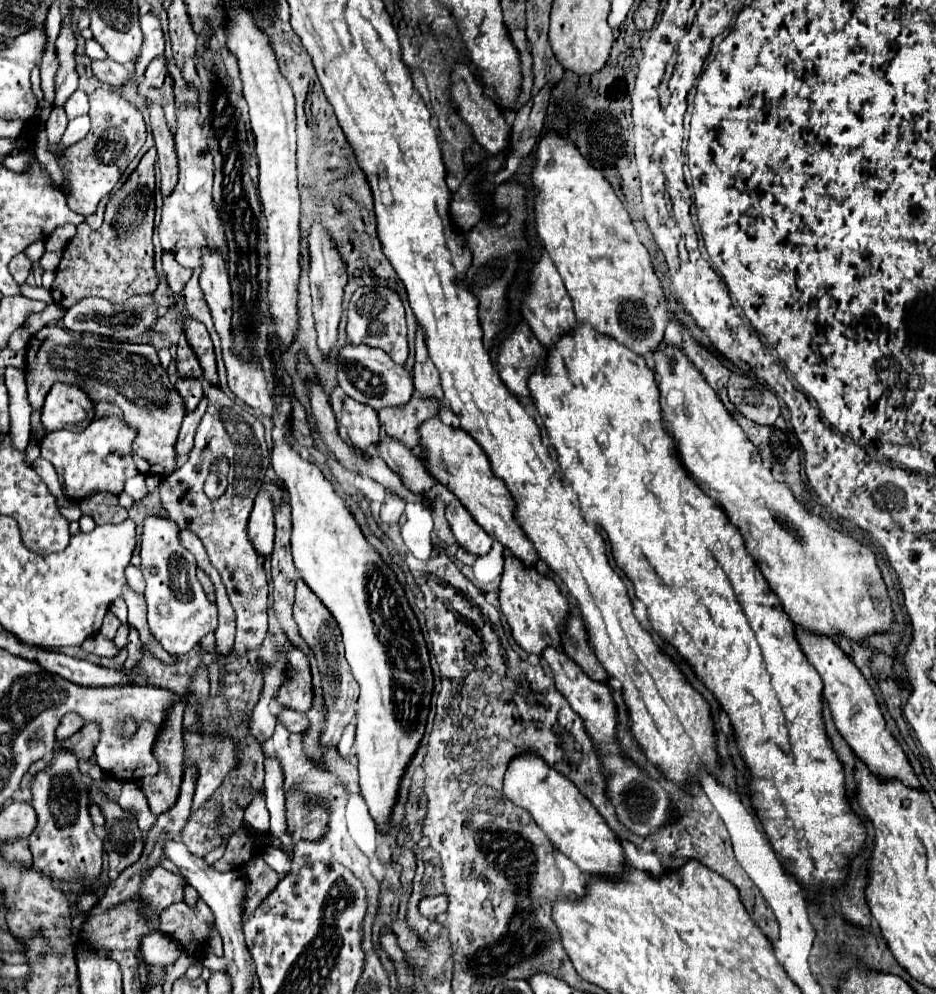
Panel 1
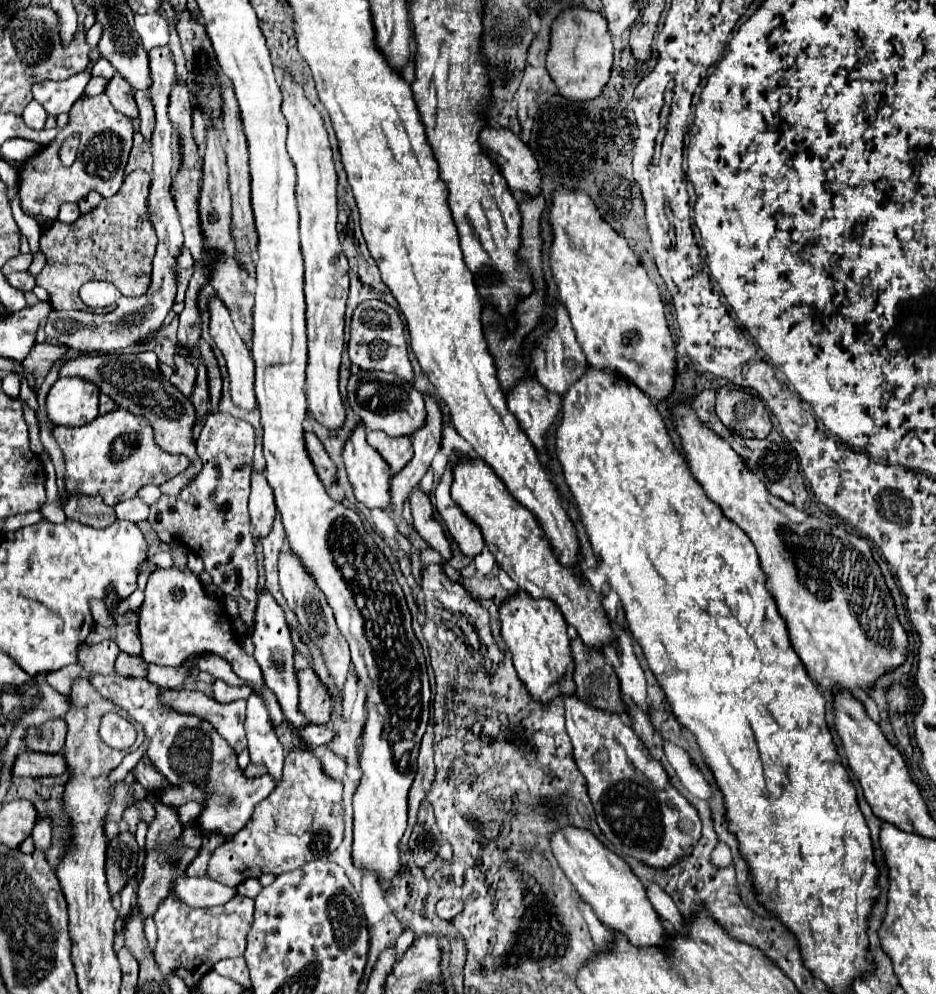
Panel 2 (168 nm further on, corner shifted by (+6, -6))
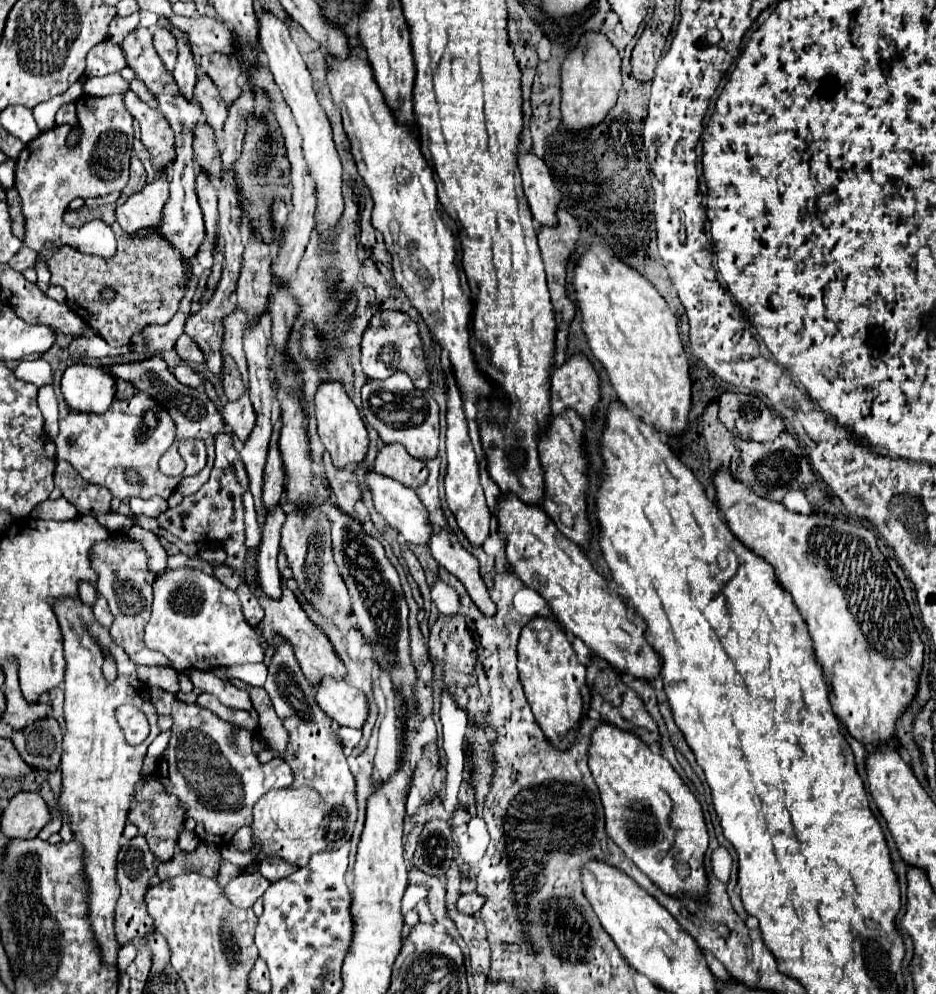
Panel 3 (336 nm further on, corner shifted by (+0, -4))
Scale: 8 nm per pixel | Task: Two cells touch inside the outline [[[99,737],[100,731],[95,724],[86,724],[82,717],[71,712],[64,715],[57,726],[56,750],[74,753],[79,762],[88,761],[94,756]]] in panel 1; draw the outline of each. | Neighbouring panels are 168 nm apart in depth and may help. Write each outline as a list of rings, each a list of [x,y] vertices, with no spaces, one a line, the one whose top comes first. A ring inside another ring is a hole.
[[[68,713],[62,717],[60,725],[56,729],[56,739],[63,741],[71,738],[74,733],[77,733],[84,725],[84,719],[75,713]]]
[[[84,723],[83,727],[71,738],[56,742],[56,750],[74,753],[79,762],[88,761],[94,756],[95,746],[99,742],[100,731],[95,724]]]

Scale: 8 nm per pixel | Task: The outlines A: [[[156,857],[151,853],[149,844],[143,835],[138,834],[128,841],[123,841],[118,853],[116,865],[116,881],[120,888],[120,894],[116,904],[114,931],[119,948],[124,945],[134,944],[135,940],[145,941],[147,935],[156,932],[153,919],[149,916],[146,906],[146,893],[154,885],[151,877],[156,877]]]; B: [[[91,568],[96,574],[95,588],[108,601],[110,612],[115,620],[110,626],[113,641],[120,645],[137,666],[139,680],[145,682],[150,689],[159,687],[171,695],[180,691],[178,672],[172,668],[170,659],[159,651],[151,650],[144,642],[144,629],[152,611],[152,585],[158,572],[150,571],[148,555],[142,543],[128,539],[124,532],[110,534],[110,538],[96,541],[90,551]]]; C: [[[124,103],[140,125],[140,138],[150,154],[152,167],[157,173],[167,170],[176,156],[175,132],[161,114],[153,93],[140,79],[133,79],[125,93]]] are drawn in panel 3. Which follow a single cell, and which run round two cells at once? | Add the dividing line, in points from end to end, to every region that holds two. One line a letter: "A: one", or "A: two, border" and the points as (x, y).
A: one
B: two, border (137, 666), (145, 664), (171, 667)
C: two, border (129, 90), (132, 90), (144, 102), (158, 108)

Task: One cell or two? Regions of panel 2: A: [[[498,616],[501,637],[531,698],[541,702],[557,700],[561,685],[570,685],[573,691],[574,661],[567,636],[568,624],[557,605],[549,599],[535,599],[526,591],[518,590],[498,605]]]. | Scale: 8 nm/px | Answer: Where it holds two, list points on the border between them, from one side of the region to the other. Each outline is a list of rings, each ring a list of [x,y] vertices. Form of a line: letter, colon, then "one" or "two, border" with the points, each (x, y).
A: one

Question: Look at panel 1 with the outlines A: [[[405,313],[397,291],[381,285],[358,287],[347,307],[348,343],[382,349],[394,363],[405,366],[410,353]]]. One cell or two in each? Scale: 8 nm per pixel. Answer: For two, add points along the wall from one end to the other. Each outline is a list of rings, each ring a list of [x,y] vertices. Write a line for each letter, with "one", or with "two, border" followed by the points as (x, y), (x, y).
A: one

